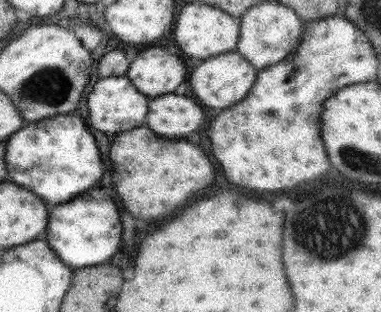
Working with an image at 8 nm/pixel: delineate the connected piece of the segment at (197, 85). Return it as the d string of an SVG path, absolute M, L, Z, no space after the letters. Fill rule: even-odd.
M224 52L216 57L208 57L196 65L194 71L189 73L188 85L190 85L192 97L196 97L200 101L199 104L221 110L234 105L244 97L256 74L257 69L254 69L239 53Z

